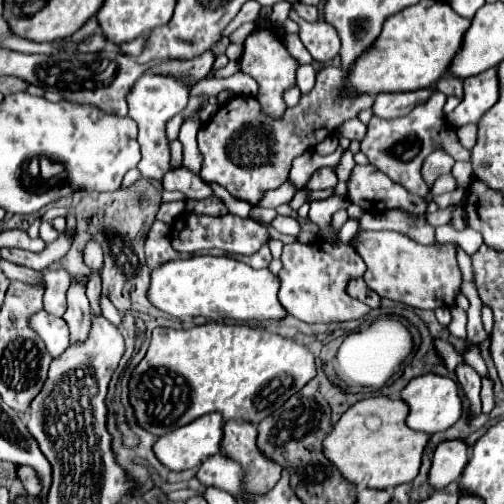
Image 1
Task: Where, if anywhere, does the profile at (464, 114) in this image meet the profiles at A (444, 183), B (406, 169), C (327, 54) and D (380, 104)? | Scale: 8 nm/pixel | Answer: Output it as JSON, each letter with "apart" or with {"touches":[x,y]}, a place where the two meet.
{"A":"apart","B":{"touches":[448,122]},"C":"apart","D":"apart"}

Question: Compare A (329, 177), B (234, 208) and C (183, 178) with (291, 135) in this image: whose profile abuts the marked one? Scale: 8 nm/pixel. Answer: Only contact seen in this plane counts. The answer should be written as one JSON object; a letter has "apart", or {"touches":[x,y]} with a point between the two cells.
{"A":"apart","B":{"touches":[230,193]},"C":{"touches":[203,179]}}

